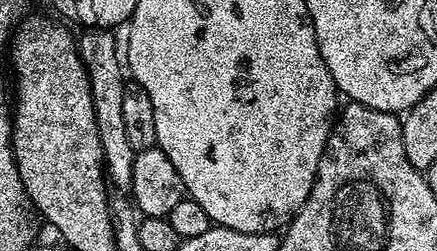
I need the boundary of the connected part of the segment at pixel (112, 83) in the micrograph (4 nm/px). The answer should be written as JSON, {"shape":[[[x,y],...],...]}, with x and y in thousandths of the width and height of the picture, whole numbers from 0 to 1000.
{"shape":[[[201,112],[190,124],[192,139],[181,139],[174,203],[183,215],[188,255],[197,271],[197,303],[206,319],[206,382],[215,414],[215,446],[220,450],[220,506],[224,510],[224,542],[233,574],[233,606],[238,610],[238,653],[243,665],[245,705],[252,713],[254,737],[265,741],[268,761],[284,765],[300,745],[302,689],[307,685],[307,637],[316,602],[297,574],[297,558],[288,546],[288,490],[279,466],[279,398],[288,371],[288,339],[284,343],[284,311],[288,327],[288,263],[279,243],[279,199],[265,187],[265,151],[254,116],[247,112]]]}

